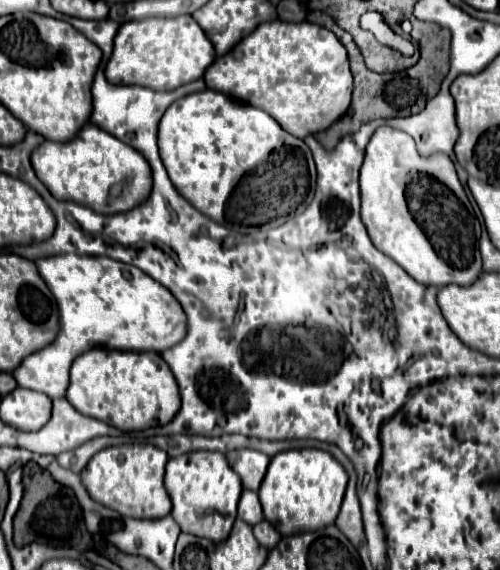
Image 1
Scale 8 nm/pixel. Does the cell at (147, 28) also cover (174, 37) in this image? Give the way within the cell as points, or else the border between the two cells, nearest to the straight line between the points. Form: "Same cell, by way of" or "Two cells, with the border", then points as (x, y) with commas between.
Same cell, by way of (162, 40)

